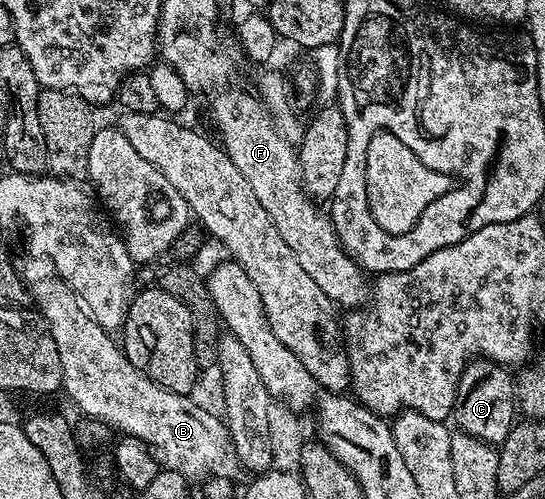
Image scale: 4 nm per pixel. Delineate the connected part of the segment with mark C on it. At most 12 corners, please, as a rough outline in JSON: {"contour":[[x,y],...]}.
{"contour":[[466,363],[451,413],[464,435],[494,446],[519,416],[506,365]]}

